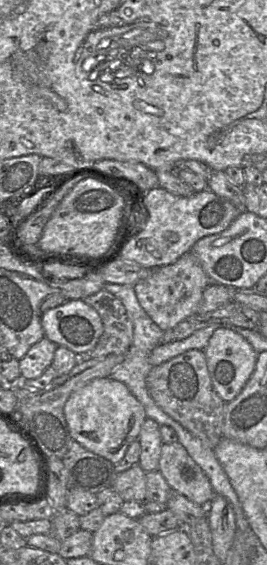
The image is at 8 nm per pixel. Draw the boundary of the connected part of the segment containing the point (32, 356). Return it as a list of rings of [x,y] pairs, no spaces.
[[[45,336],[33,344],[19,360],[21,379],[40,377],[44,370],[51,365],[54,352],[58,346]]]

